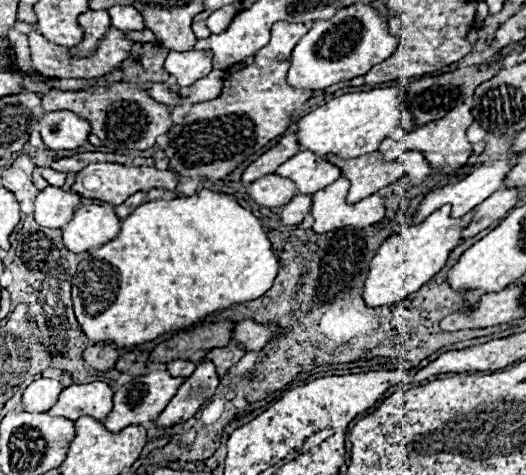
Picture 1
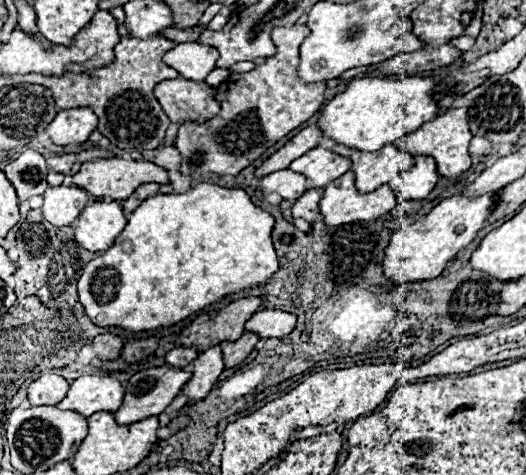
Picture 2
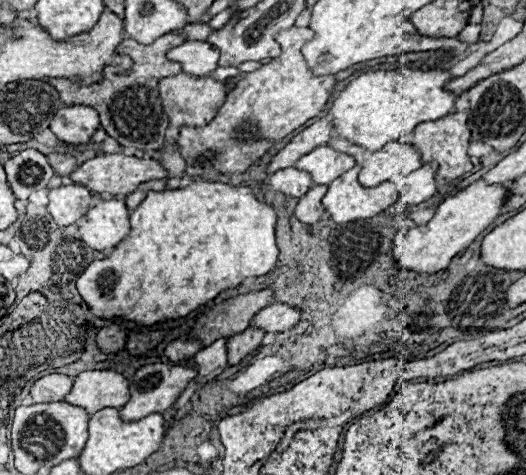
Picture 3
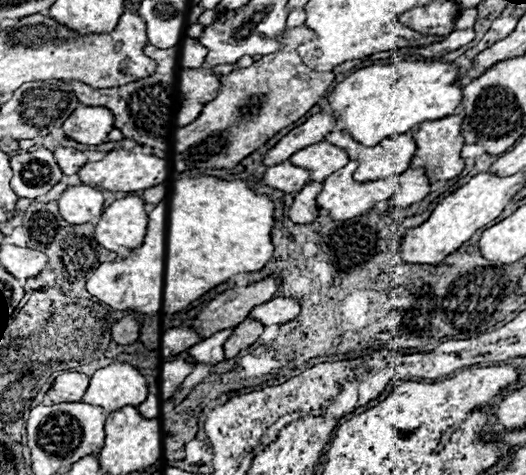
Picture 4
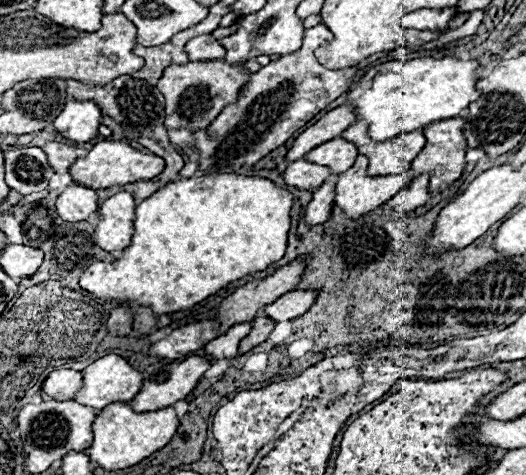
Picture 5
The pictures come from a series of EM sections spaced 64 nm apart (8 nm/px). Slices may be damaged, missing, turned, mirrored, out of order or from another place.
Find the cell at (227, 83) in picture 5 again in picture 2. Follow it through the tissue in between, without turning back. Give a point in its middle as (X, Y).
(185, 101)

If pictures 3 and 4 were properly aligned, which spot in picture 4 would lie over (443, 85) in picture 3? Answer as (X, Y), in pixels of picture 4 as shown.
(437, 84)

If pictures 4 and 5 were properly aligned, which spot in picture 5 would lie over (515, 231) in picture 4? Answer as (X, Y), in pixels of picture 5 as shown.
(520, 231)

